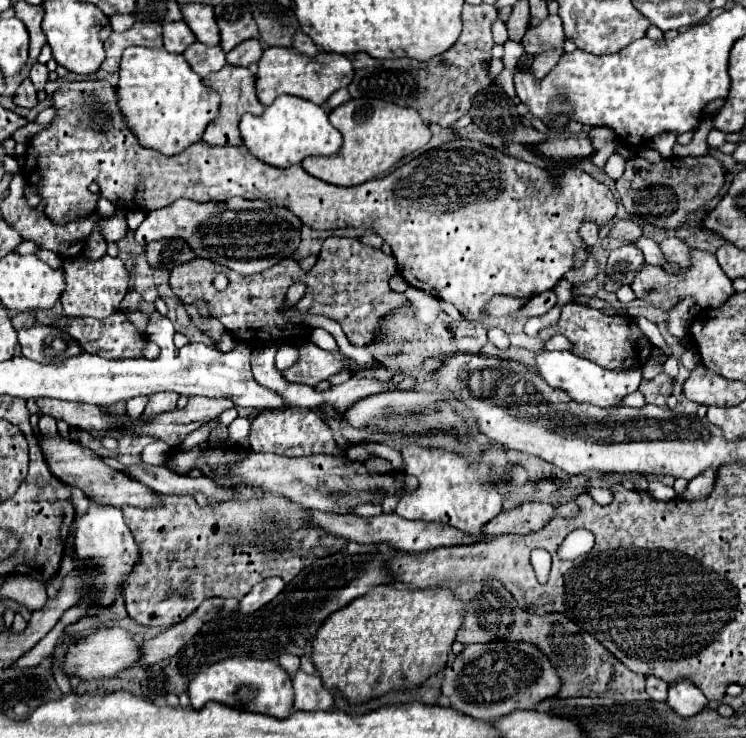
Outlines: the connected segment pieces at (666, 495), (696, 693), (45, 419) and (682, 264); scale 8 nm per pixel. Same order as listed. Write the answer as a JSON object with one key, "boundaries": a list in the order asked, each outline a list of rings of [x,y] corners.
{"boundaries":[[[[652,480],[650,486],[648,486],[648,492],[650,492],[656,500],[672,500],[672,498],[676,498],[676,492],[674,492],[670,486],[662,484],[660,480]]],[[[678,682],[668,688],[668,706],[680,716],[696,716],[708,704],[708,698],[692,684],[692,682]]],[[[42,416],[40,422],[38,422],[38,426],[40,426],[40,434],[42,434],[44,438],[56,438],[56,436],[58,436],[56,420],[54,420],[54,418],[50,418],[50,416]]],[[[668,238],[660,244],[666,260],[670,264],[676,264],[680,272],[686,272],[688,270],[688,252],[690,252],[690,246],[680,240],[680,238]]]]}

